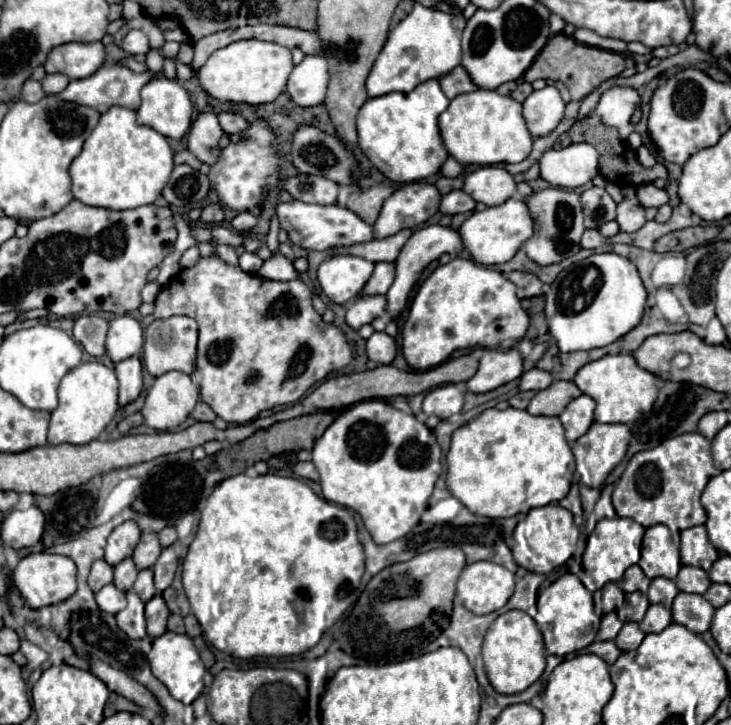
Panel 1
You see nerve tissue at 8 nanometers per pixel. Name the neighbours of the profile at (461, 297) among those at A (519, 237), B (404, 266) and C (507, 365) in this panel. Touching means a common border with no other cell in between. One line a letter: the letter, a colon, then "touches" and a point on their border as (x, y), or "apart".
A: touches (481, 263)
B: touches (410, 296)
C: touches (495, 349)

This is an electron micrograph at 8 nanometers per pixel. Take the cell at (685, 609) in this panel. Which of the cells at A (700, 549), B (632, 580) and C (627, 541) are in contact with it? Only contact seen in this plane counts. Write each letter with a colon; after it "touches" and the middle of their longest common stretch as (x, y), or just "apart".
A: apart
B: apart
C: apart

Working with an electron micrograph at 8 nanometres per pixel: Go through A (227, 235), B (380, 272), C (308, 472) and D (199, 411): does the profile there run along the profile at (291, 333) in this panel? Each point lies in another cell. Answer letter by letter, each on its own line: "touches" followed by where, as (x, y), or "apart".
A: touches (225, 244)
B: apart
C: apart
D: touches (209, 406)

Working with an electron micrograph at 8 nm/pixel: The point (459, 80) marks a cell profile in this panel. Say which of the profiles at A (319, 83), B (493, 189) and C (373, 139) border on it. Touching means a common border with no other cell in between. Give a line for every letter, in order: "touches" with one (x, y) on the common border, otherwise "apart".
A: apart
B: apart
C: touches (442, 90)

